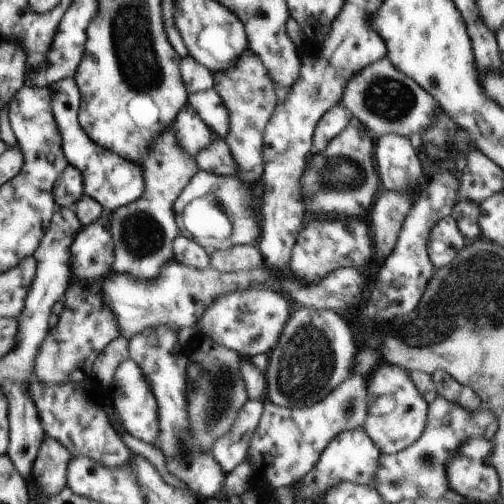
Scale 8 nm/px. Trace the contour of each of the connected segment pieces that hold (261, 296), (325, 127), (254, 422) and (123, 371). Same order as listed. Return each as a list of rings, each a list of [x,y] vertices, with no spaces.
[[[274,287],[251,288],[219,297],[211,308],[203,313],[195,329],[210,336],[211,340],[249,358],[266,355],[276,346],[289,316],[290,302],[282,293],[276,292]]]
[[[343,105],[329,108],[316,125],[311,152],[319,153],[324,150],[324,147],[349,125],[350,119],[351,114]]]
[[[249,400],[239,411],[230,432],[213,444],[211,454],[222,467],[223,472],[232,472],[247,458],[247,450],[254,440],[255,430],[263,413],[263,400]]]
[[[128,358],[118,368],[114,381],[110,387],[110,396],[114,408],[119,412],[123,427],[138,440],[153,444],[159,436],[160,430],[160,410],[157,398],[153,393],[152,386],[148,378],[145,377],[144,370],[134,360]]]

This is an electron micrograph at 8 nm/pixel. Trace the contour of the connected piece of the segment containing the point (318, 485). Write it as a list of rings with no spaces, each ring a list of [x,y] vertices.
[[[363,427],[341,432],[324,449],[316,466],[294,485],[301,492],[301,499],[315,501],[323,498],[329,486],[342,481],[373,486],[373,476],[380,455],[380,451]]]

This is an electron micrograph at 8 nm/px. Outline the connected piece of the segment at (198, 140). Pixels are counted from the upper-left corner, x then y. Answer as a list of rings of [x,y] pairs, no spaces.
[[[184,105],[177,114],[172,128],[179,140],[179,145],[194,158],[197,152],[212,142],[212,130],[197,115],[192,105]]]

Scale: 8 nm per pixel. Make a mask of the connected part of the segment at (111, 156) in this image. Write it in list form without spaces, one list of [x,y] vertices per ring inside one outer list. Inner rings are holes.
[[[68,77],[63,79],[58,86],[52,84],[48,89],[52,90],[53,115],[59,124],[63,136],[63,150],[70,164],[83,173],[83,185],[85,194],[96,199],[106,211],[113,210],[134,202],[144,194],[145,180],[142,169],[136,163],[119,157],[113,152],[107,151],[97,144],[95,140],[81,127],[79,121],[79,108],[81,105],[81,92],[76,79]]]

